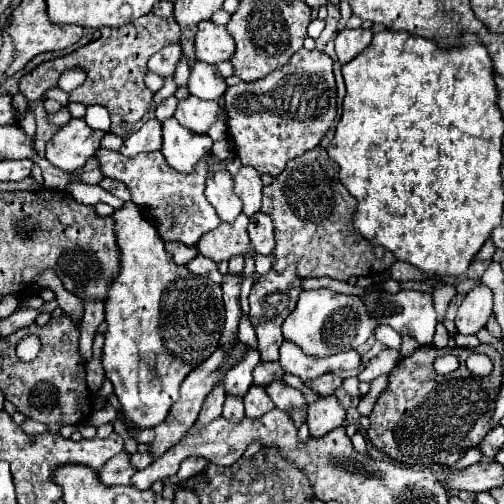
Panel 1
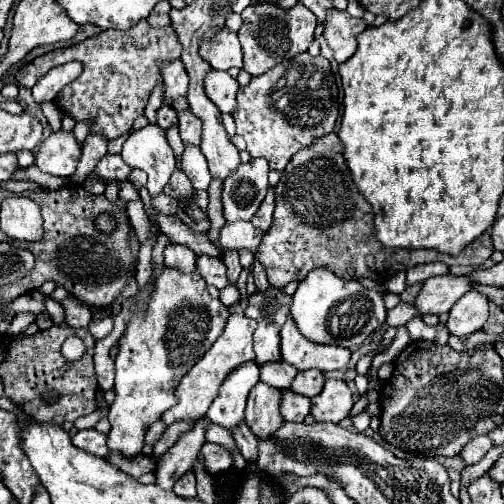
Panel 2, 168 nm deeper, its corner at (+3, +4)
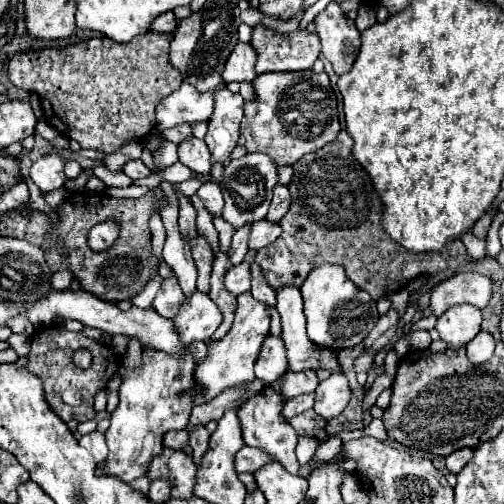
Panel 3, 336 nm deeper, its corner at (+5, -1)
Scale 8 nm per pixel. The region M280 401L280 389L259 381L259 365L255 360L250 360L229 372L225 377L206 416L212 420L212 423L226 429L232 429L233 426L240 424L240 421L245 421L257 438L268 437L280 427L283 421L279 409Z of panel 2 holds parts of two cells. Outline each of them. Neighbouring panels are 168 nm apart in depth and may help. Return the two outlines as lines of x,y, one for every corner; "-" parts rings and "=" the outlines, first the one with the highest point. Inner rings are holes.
255,360
244,362
225,377
206,416
212,423
226,429
232,429
240,424
240,421
245,421
247,398
258,382
259,365
=
259,381
250,390
245,407
245,422
257,438
268,437
283,421
280,415
281,391

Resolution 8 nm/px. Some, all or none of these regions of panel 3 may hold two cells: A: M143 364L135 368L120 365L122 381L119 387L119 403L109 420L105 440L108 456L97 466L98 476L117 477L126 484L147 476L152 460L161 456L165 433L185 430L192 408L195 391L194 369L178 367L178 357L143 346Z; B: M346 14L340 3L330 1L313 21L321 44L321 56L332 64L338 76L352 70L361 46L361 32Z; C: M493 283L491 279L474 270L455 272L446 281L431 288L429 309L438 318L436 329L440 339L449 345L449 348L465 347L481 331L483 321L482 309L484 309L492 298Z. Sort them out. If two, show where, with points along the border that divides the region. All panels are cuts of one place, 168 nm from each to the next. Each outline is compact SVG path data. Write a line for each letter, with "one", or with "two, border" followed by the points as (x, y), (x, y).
A: one
B: one
C: two, border (481, 310), (469, 303), (453, 304), (437, 317)

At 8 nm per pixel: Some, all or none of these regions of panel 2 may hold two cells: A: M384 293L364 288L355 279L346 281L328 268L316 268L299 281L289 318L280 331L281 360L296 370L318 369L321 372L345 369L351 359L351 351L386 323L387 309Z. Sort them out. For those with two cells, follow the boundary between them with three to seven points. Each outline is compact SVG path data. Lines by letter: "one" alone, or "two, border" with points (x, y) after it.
A: two, border (290, 316), (295, 327), (311, 341), (339, 345), (351, 350)

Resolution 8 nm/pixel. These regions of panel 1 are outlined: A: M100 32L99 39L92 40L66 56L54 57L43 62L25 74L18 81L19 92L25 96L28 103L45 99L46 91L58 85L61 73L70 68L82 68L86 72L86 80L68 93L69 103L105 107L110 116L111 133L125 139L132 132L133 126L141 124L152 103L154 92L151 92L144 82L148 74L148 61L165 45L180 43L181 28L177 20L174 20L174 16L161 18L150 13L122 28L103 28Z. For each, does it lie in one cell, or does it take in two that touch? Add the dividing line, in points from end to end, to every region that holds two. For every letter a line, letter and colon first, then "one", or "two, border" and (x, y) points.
A: one

